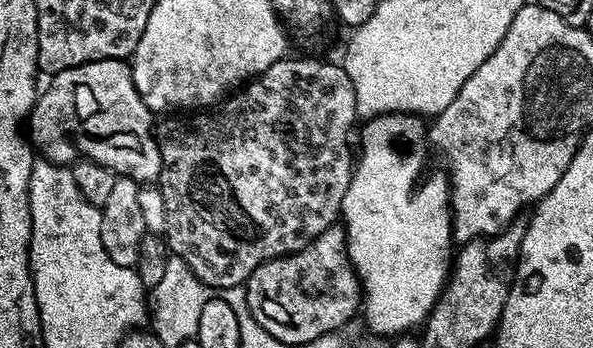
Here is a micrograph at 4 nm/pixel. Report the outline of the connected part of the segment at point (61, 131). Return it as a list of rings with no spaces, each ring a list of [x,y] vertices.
[[[104,59],[103,61],[91,61],[84,63],[78,67],[72,67],[66,71],[60,71],[59,74],[52,76],[48,80],[49,88],[42,90],[38,94],[32,111],[27,116],[27,135],[31,140],[32,146],[44,158],[51,163],[60,163],[62,165],[72,165],[77,160],[89,159],[91,162],[98,163],[99,166],[105,167],[107,170],[114,173],[114,175],[125,176],[131,178],[138,185],[153,185],[160,180],[161,177],[161,154],[157,148],[157,136],[155,134],[155,119],[151,112],[147,109],[147,105],[139,97],[139,93],[135,89],[135,81],[133,80],[133,68],[126,60],[123,59]]]

